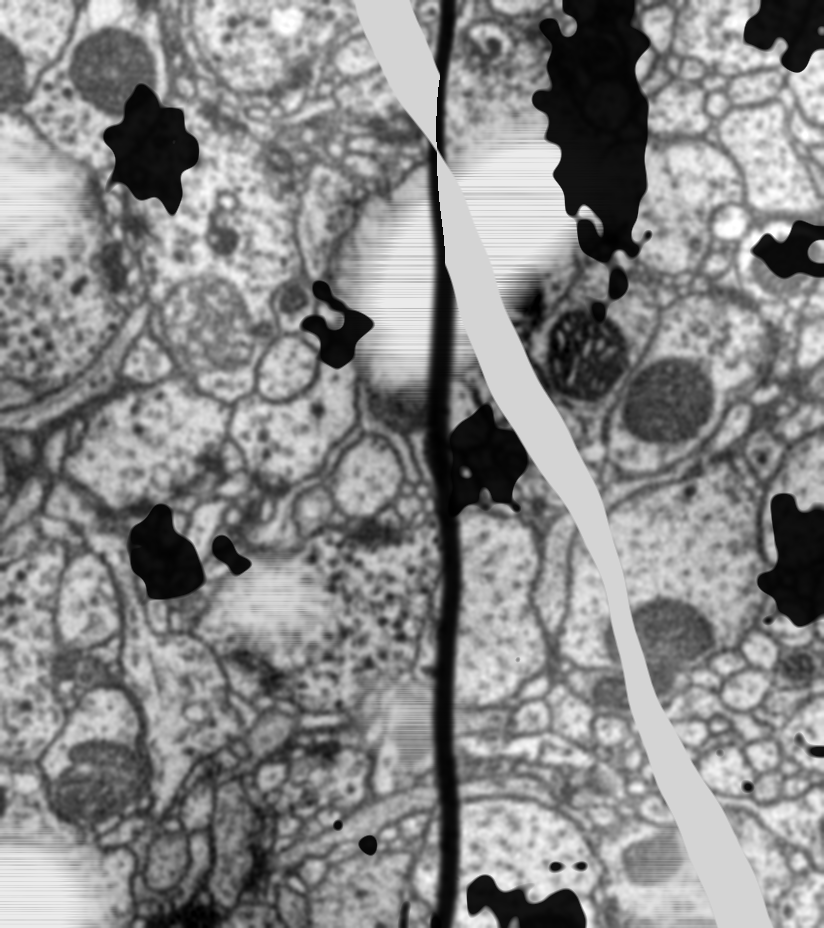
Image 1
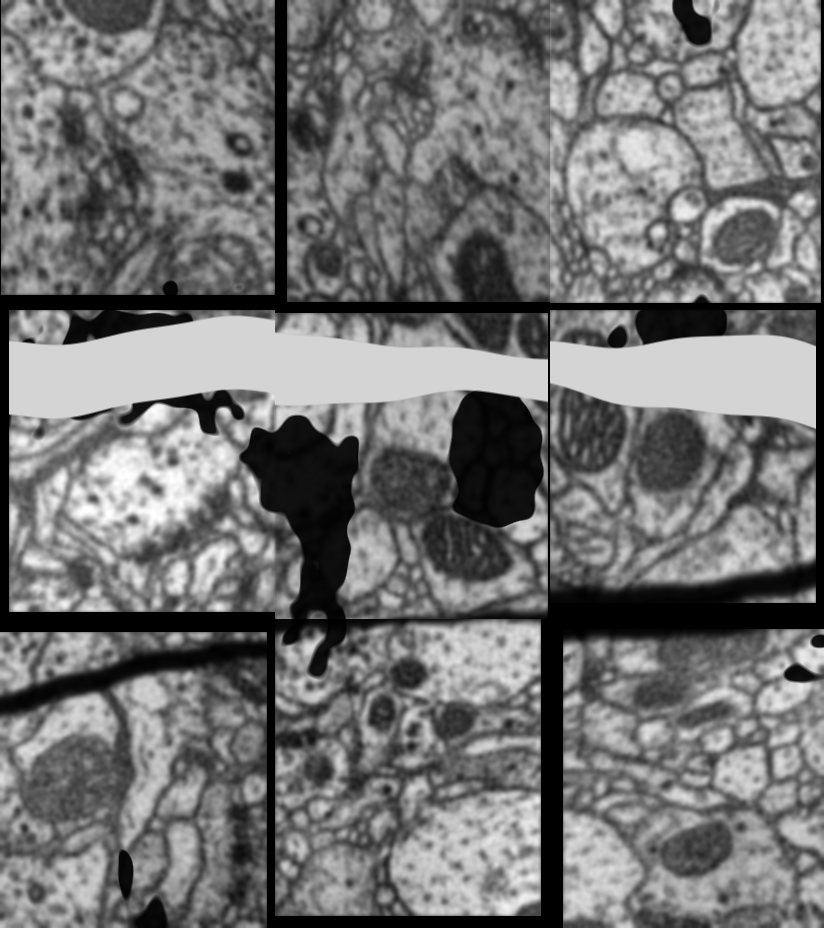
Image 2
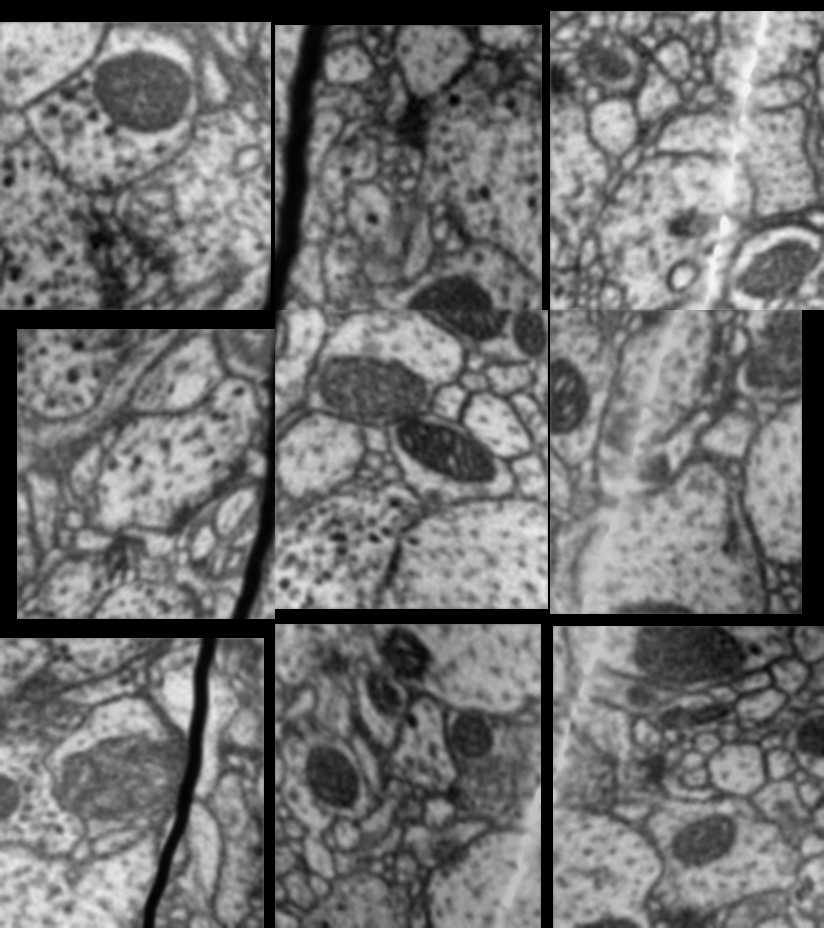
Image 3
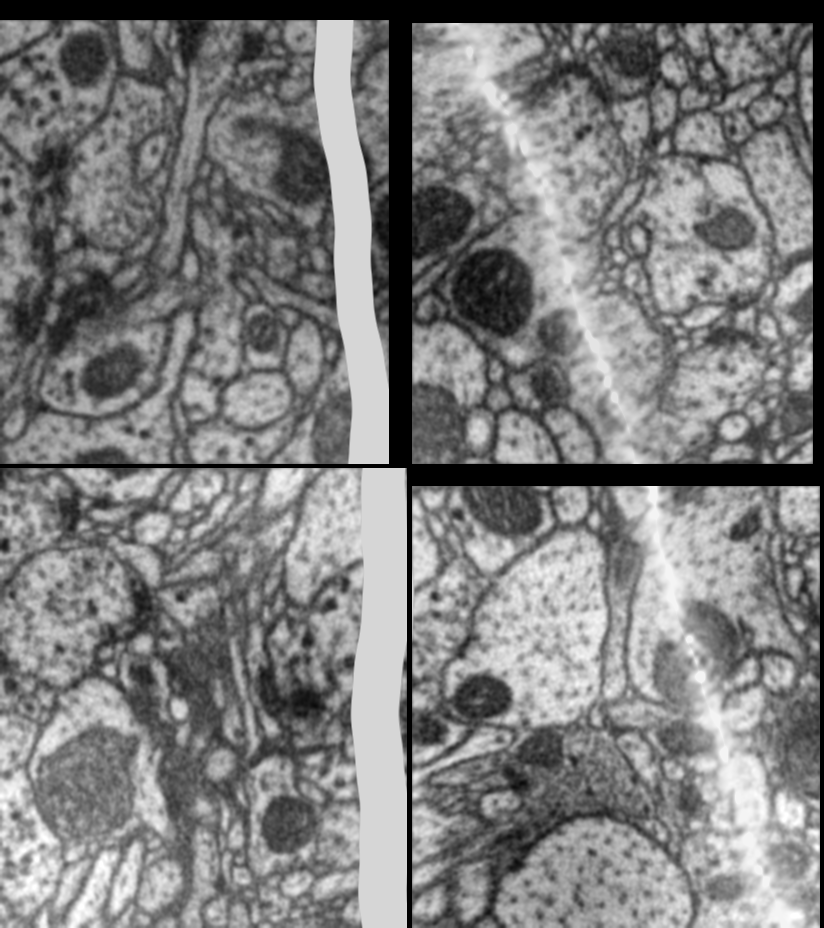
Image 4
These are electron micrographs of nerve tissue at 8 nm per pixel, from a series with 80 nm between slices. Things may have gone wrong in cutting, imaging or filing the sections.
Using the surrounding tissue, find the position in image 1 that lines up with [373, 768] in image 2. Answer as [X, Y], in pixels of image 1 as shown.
[402, 775]

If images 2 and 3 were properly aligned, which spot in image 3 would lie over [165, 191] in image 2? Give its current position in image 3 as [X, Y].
[191, 274]

